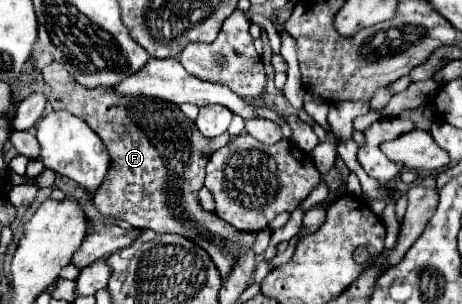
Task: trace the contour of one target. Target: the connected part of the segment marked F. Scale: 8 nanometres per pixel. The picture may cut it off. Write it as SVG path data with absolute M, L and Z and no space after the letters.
M52 62L42 68L50 84L48 102L54 110L68 110L82 118L102 138L110 152L110 170L94 194L94 206L102 216L124 220L134 228L180 234L202 246L214 260L220 276L226 278L236 256L252 248L256 234L238 232L218 216L204 212L198 204L196 188L204 186L206 164L210 156L228 144L230 136L204 138L196 126L172 102L158 98L126 98L114 94L114 88L84 88L60 66Z

